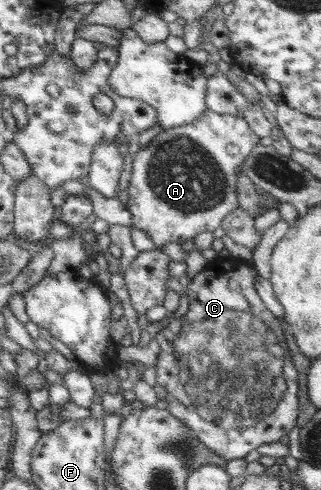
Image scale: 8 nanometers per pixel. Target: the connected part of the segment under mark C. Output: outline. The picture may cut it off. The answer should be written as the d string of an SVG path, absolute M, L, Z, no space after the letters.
M228 256L207 262L205 269L195 275L185 289L189 299L186 315L153 335L160 346L156 381L167 391L166 409L226 461L244 458L262 444L285 440L291 430L297 430L298 372L283 342L281 323L255 290L257 277L252 261L241 262Z

